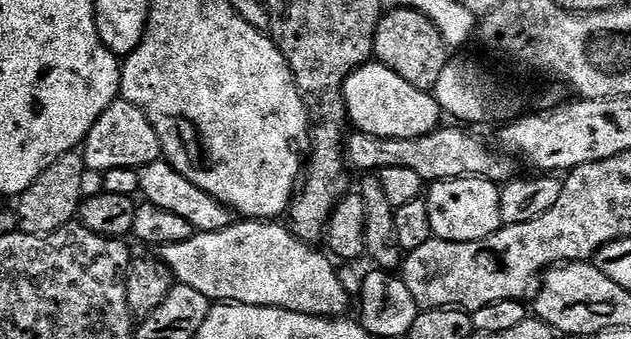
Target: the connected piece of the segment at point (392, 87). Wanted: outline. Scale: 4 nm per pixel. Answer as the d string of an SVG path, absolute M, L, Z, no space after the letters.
M377 63L361 65L347 79L344 97L349 124L359 133L384 139L416 139L443 124L444 114L433 92L412 87L396 71Z

